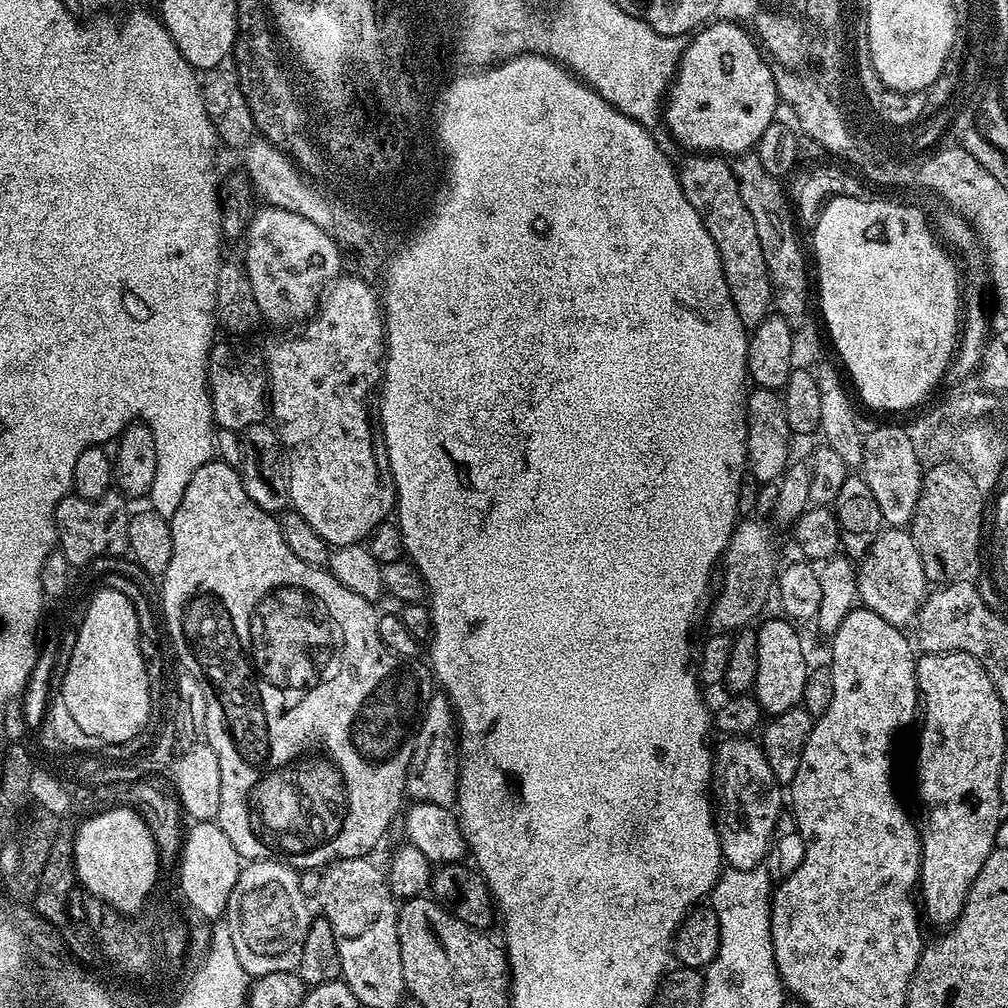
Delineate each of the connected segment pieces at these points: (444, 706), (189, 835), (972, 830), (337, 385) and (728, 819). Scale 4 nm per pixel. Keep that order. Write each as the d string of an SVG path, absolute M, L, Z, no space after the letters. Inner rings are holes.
M437 694L437 696L427 697L426 707L420 722L420 735L408 767L404 791L409 801L437 804L446 808L455 805L458 785L460 785L458 721L448 697Z
M196 822L191 825L193 828L187 829L182 840L182 855L178 861L178 873L180 872L180 888L184 891L184 896L188 899L188 904L200 916L205 916L208 922L215 921L225 915L228 907L228 899L234 890L234 886L240 877L242 858L230 846L230 838L220 829L216 822Z
M930 652L921 655L916 662L916 686L919 695L922 697L922 716L924 712L924 725L920 728L920 749L916 752L916 788L920 791L918 831L920 833L921 854L918 896L922 901L923 915L924 912L928 915L930 923L951 926L955 924L962 912L962 906L966 902L974 878L978 878L986 858L998 844L996 831L1000 828L1000 811L1002 811L1000 795L998 794L998 774L1002 768L1002 758L1006 754L1006 748L1004 748L1004 716L1006 716L1006 709L1002 706L1000 695L990 678L990 674L986 674L984 667L973 656L965 652Z
M337 275L336 279L325 287L318 301L318 311L314 318L309 319L299 329L299 331L301 330L300 336L292 336L289 340L280 340L269 352L266 352L270 416L273 416L271 419L274 421L277 434L280 435L280 441L284 444L284 455L288 458L288 485L290 486L288 498L294 511L302 514L302 518L306 518L306 522L310 522L310 526L314 526L314 530L318 530L318 534L329 546L358 544L367 541L373 530L380 524L385 523L391 517L388 515L391 512L393 515L396 508L396 483L390 470L388 451L383 439L378 438L378 432L373 421L372 424L368 421L368 399L371 398L372 391L374 391L374 396L377 389L381 387L382 361L386 355L386 333L384 331L382 304L378 299L377 289L375 292L362 277L344 275Z
M729 737L714 752L713 783L718 805L717 828L725 863L734 869L759 867L767 857L783 809L782 788L774 778L763 747L747 737Z

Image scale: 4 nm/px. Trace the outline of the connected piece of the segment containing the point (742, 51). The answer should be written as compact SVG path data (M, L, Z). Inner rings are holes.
M712 22L707 26L701 27L699 31L687 41L684 54L680 58L680 66L676 69L676 78L672 81L666 93L666 103L662 108L662 124L668 127L669 134L672 135L682 147L688 148L684 150L691 150L696 154L723 154L728 158L735 158L739 156L740 153L751 153L753 149L759 145L765 130L777 119L776 108L778 109L778 99L769 61L766 59L765 53L758 47L757 41L753 39L751 35L748 37L740 28L743 27L736 22Z

